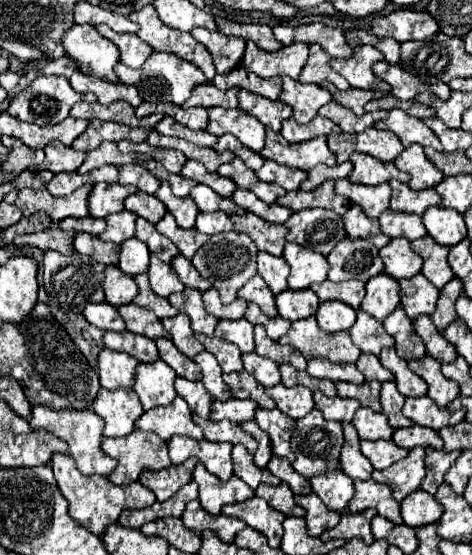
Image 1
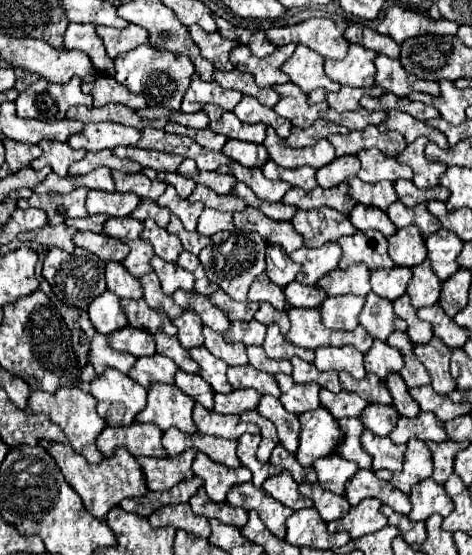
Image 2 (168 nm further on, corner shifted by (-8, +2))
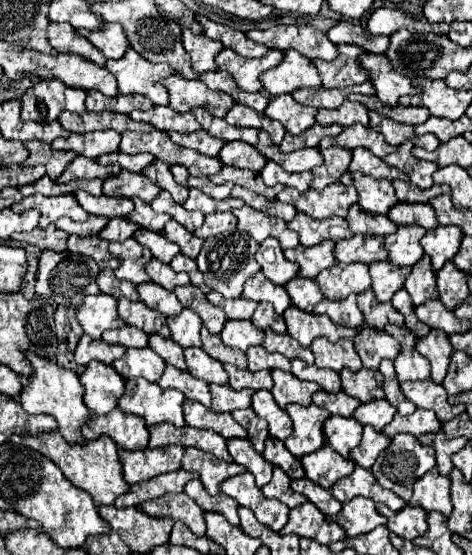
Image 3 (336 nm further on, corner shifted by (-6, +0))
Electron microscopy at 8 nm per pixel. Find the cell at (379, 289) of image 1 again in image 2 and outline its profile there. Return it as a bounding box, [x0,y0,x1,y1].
[371,267,411,301]

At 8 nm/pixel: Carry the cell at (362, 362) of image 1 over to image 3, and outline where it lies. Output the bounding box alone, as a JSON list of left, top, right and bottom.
[353,327,399,369]

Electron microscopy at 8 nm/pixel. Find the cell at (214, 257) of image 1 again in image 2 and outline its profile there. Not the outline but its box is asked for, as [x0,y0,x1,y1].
[199,231,267,301]

